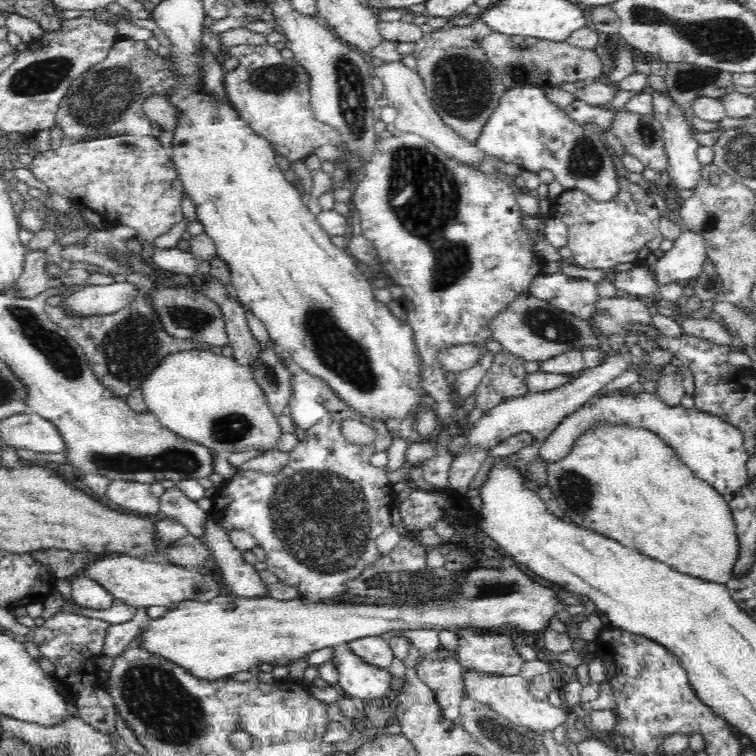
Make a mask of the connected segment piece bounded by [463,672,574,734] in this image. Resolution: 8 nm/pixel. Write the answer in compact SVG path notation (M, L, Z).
M463 672L463 696L468 695L476 701L487 704L491 709L504 716L511 724L527 728L532 733L554 732L558 726L570 727L574 713L565 707L556 707L547 701L538 702L529 691L528 681L519 674L516 676L491 676L477 672Z

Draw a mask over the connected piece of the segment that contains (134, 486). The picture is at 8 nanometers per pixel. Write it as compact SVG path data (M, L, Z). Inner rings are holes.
M112 479L106 486L103 500L112 506L117 504L122 508L127 508L136 515L153 518L159 516L161 507L159 499L150 490L151 486L148 484Z

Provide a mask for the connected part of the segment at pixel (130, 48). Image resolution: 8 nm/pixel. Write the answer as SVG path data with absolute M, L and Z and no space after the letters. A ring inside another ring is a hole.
M120 38L112 46L106 60L96 64L90 70L77 76L70 84L55 116L55 126L64 132L66 141L85 141L86 139L104 138L110 135L154 135L158 137L163 132L156 122L146 118L142 104L152 94L167 96L171 86L177 81L175 74L171 74L167 62L154 56L146 50L144 42L132 42Z

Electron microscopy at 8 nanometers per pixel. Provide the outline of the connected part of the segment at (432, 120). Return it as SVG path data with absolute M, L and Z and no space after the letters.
M402 62L378 63L372 74L382 80L384 98L388 99L390 107L394 107L398 111L398 116L391 127L394 131L398 131L399 134L405 132L416 133L434 143L442 152L448 154L454 160L469 167L478 168L485 159L488 159L486 151L476 148L475 144L456 134L436 113L426 93L422 77L414 70L406 67Z

